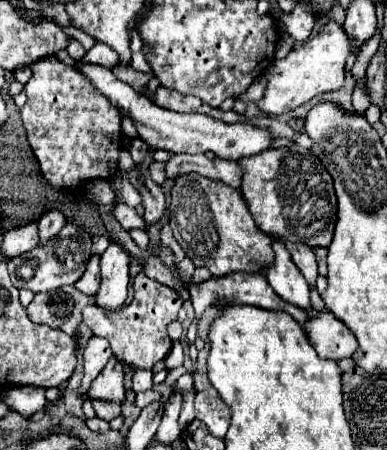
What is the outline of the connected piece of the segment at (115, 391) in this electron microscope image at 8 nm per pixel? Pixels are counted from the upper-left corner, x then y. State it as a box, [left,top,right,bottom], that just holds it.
[89,358,125,402]

